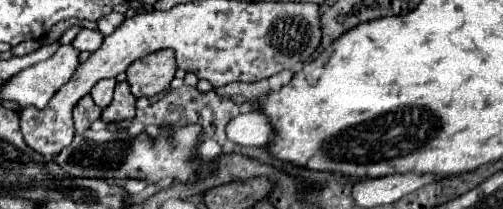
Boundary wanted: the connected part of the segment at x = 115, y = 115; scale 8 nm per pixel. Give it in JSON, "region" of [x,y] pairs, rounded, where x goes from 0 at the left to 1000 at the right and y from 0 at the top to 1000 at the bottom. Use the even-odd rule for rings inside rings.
{"region":[[[235,392],[223,498],[203,526],[203,584],[231,593],[231,584],[262,574],[266,555],[270,555],[270,469],[262,459],[258,411],[250,392]]]}

